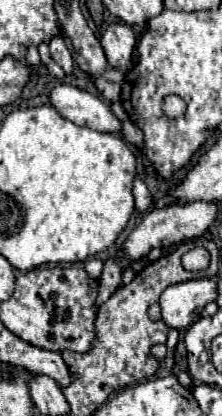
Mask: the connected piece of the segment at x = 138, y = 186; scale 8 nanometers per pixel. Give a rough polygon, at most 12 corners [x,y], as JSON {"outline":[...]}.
{"outline":[[139,176],[133,182],[135,208],[147,210],[151,204],[149,190]]}

